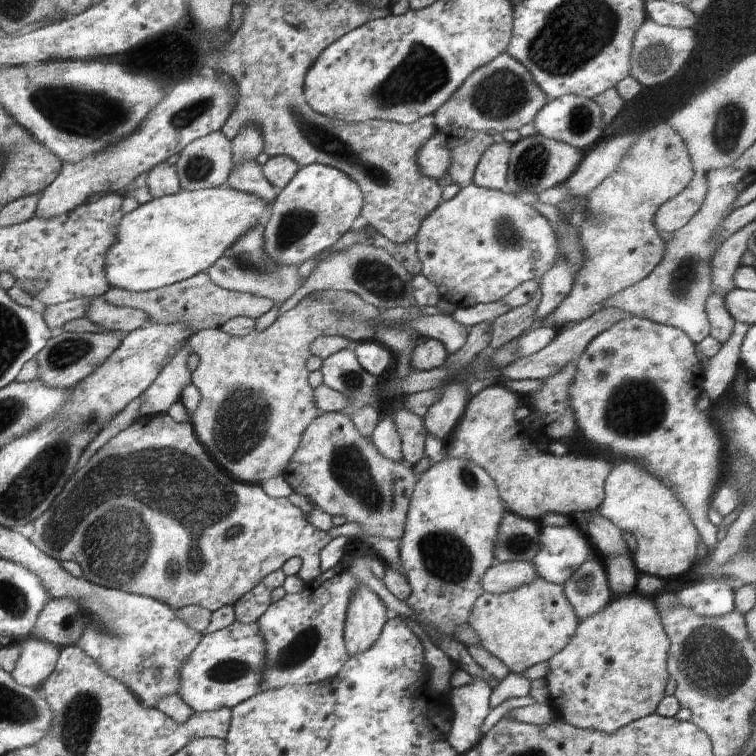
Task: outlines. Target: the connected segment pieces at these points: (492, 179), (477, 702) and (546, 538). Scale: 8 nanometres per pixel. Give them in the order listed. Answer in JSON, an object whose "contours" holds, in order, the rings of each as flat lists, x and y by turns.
{"contours":[[[504,141,493,142,486,147,472,177,476,186,504,190,507,183,508,161,511,155,510,145]],[[471,677,472,684,463,686,459,689,451,688,448,692,447,700,452,704,453,725,449,730,447,741,461,754,468,752,474,748,481,739,481,731,483,722,490,712,489,698,491,697,492,689,487,682]],[[574,522,563,527,541,526,540,550,531,559,545,582,564,586,578,567,593,554,592,544]]]}

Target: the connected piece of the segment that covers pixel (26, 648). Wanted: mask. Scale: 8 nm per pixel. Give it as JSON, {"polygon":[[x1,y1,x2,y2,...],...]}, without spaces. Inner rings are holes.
{"polygon":[[33,634,20,644,22,652,11,674,18,684,40,689,56,666,60,648]]}

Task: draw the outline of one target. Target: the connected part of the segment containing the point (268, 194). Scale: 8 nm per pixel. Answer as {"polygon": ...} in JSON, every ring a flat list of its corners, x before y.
{"polygon":[[248,159,238,163,227,178,232,189,241,190,263,198,267,204,272,204,276,198,274,187,264,176,262,166,256,159]]}

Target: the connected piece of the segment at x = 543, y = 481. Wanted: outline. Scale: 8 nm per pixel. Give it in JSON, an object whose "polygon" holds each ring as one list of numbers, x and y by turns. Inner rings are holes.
{"polygon":[[492,384,477,392,469,399,458,428,454,432,454,438,444,451,445,456,448,459,468,459,481,466,494,479,506,512,538,523,543,516,550,513,570,516,574,512,595,511,604,500,604,485,606,477,614,468,613,464,598,456,577,456,566,453,556,457,548,450,540,451,530,435,530,428,514,417,516,408,518,399,515,392,503,385]]}

